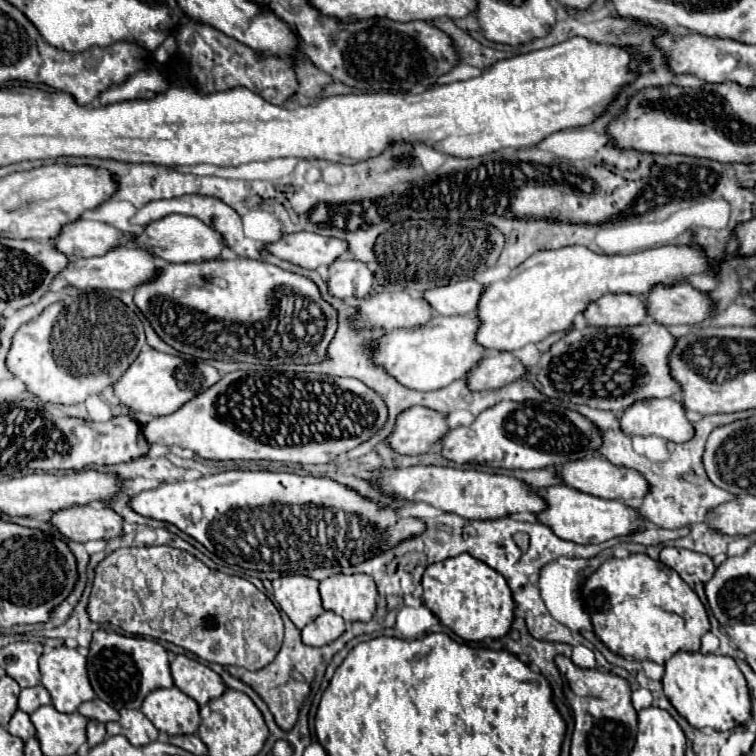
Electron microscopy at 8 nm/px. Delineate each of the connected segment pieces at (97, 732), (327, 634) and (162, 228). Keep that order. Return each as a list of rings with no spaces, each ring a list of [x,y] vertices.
[[[88,721],[88,727],[86,727],[86,743],[88,747],[94,747],[98,743],[102,743],[106,739],[106,729],[100,721]]]
[[[324,611],[302,629],[302,641],[310,647],[322,647],[336,641],[344,633],[344,621],[336,613]]]
[[[170,215],[170,217],[162,217],[162,221],[152,221],[150,225],[144,225],[144,229],[136,233],[134,245],[146,249],[156,259],[164,259],[170,263],[216,259],[224,247],[220,235],[212,227],[204,225],[196,217],[186,217],[186,215]]]

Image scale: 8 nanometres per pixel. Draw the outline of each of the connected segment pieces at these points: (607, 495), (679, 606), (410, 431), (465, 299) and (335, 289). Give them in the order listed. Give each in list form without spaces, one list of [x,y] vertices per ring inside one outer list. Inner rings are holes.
[[[590,457],[590,459],[578,459],[578,461],[568,461],[562,467],[554,467],[556,473],[562,477],[564,485],[574,487],[582,493],[594,495],[594,497],[602,497],[602,499],[642,499],[644,493],[648,491],[648,483],[646,479],[632,469],[624,469],[624,467],[614,467],[610,461],[606,459],[598,459],[598,457]]]
[[[628,555],[626,559],[608,559],[604,561],[584,583],[582,591],[582,605],[592,619],[594,635],[612,651],[622,657],[634,659],[650,659],[654,663],[664,665],[674,653],[678,651],[698,651],[700,637],[710,629],[708,613],[698,599],[698,595],[680,579],[680,575],[666,567],[660,561],[650,559],[648,555]]]
[[[410,407],[398,415],[386,445],[396,453],[420,455],[432,451],[446,431],[442,413],[428,407]]]
[[[474,279],[466,281],[456,281],[446,287],[436,287],[422,297],[426,297],[428,305],[434,309],[434,313],[440,315],[468,315],[476,311],[478,299],[482,293],[482,285],[476,283]]]
[[[338,257],[328,267],[328,277],[324,279],[332,297],[368,297],[372,291],[372,271],[366,263],[354,261],[350,257]]]

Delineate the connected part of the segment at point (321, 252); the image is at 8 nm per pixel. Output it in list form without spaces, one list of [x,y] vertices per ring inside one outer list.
[[[290,233],[264,247],[268,253],[282,261],[300,265],[304,269],[328,267],[338,255],[346,253],[348,245],[334,237],[322,237],[318,233]]]

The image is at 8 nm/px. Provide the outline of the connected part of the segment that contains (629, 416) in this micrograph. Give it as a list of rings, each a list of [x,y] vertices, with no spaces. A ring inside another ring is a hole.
[[[642,399],[626,407],[618,415],[620,431],[628,437],[662,437],[666,441],[682,443],[694,433],[692,423],[684,417],[680,401],[674,399]]]

